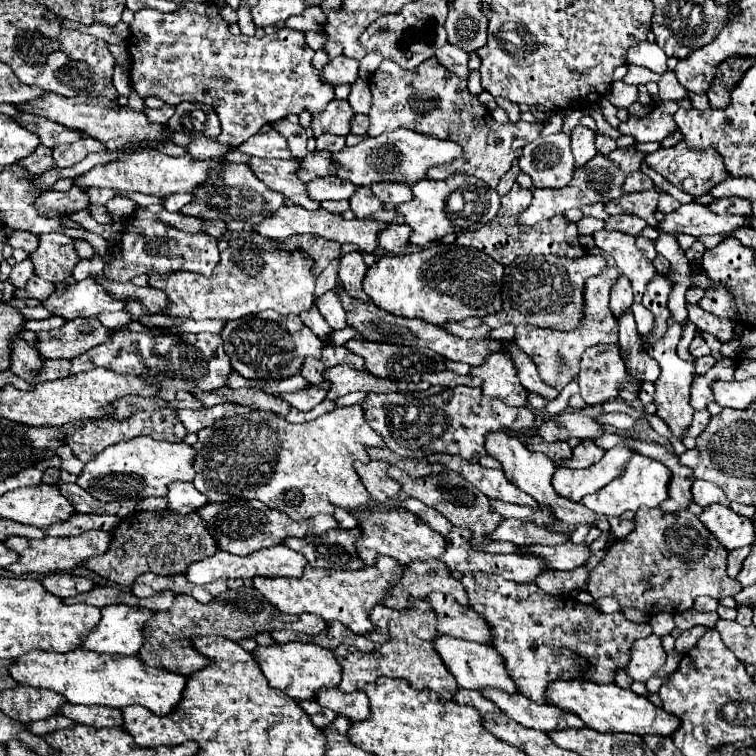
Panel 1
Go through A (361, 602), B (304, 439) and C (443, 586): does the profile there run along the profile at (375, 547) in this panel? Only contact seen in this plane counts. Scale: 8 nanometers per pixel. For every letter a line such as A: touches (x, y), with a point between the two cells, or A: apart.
A: touches (387, 556)
B: touches (360, 510)
C: touches (420, 560)

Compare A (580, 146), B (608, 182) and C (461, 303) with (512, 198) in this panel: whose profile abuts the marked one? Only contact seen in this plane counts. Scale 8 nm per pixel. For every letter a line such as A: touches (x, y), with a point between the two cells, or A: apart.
A: apart
B: touches (536, 222)
C: touches (475, 248)

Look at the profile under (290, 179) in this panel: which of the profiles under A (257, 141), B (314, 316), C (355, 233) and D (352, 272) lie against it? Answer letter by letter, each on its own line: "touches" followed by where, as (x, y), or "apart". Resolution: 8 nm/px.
A: touches (271, 157)
B: apart
C: touches (303, 206)
D: apart

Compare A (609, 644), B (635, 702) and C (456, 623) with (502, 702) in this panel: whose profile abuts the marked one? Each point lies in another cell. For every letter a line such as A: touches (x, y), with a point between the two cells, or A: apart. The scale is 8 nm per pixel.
A: touches (529, 699)
B: touches (568, 711)
C: apart

